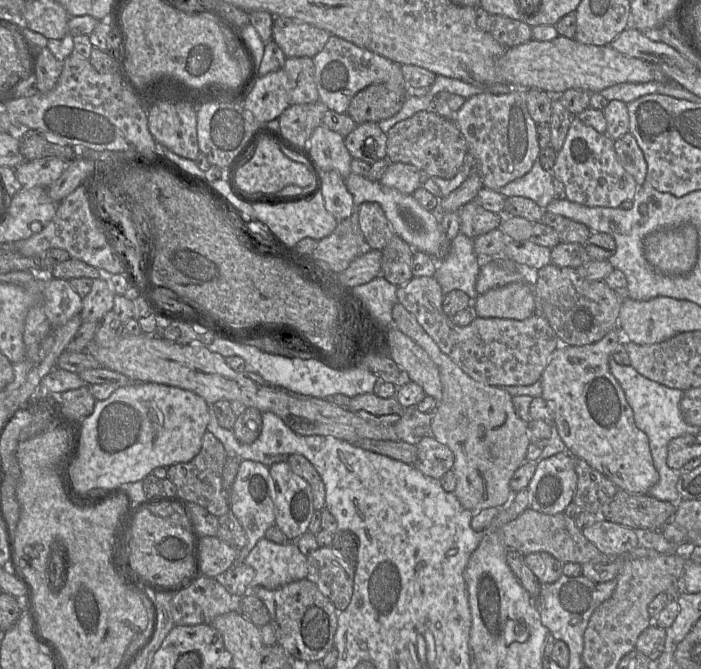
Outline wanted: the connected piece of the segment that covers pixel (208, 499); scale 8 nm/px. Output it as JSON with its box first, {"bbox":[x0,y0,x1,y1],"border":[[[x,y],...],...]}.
{"bbox":[167,431,230,517],"border":[[[206,431],[200,452],[189,462],[168,467],[167,478],[176,486],[177,495],[182,502],[194,502],[211,514],[220,517],[230,510],[222,479],[226,459],[227,453],[223,444],[211,432]]]}

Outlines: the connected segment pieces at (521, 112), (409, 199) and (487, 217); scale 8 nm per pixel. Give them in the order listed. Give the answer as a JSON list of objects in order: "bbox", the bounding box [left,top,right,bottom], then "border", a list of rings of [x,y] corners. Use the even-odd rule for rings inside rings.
[{"bbox":[455,90,539,192],"border":[[[524,90],[472,96],[455,114],[455,123],[467,142],[468,152],[480,161],[480,175],[486,188],[500,192],[502,187],[527,174],[539,157],[537,124],[528,112]]]},{"bbox":[344,172,449,260],"border":[[[353,172],[344,179],[344,182],[353,196],[353,212],[350,216],[350,221],[354,233],[362,234],[359,224],[360,205],[364,202],[376,202],[383,209],[395,235],[401,237],[414,251],[425,252],[436,260],[443,259],[447,255],[449,242],[447,242],[446,237],[441,232],[437,212],[424,209],[413,195],[403,194],[396,189],[383,186],[380,182],[371,181],[365,176],[357,175]]]},{"bbox":[459,200,504,239],"border":[[[474,200],[459,210],[460,232],[470,239],[475,239],[500,226],[504,219],[503,213],[493,213],[484,209]]]}]

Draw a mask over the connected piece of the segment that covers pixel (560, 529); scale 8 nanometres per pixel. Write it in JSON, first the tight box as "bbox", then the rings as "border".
{"bbox":[501,507,601,564],"border":[[[529,507],[516,519],[503,525],[501,533],[507,547],[516,549],[522,555],[547,552],[562,563],[584,564],[601,554],[597,547],[578,529],[575,520],[566,515],[565,512],[549,515]]]}

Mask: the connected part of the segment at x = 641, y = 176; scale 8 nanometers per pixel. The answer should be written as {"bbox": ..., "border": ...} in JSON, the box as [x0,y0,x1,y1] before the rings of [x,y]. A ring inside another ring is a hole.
{"bbox":[614,133,647,185],"border":[[[626,133],[614,141],[614,148],[623,168],[633,176],[638,185],[643,185],[646,182],[647,162],[635,137]]]}

